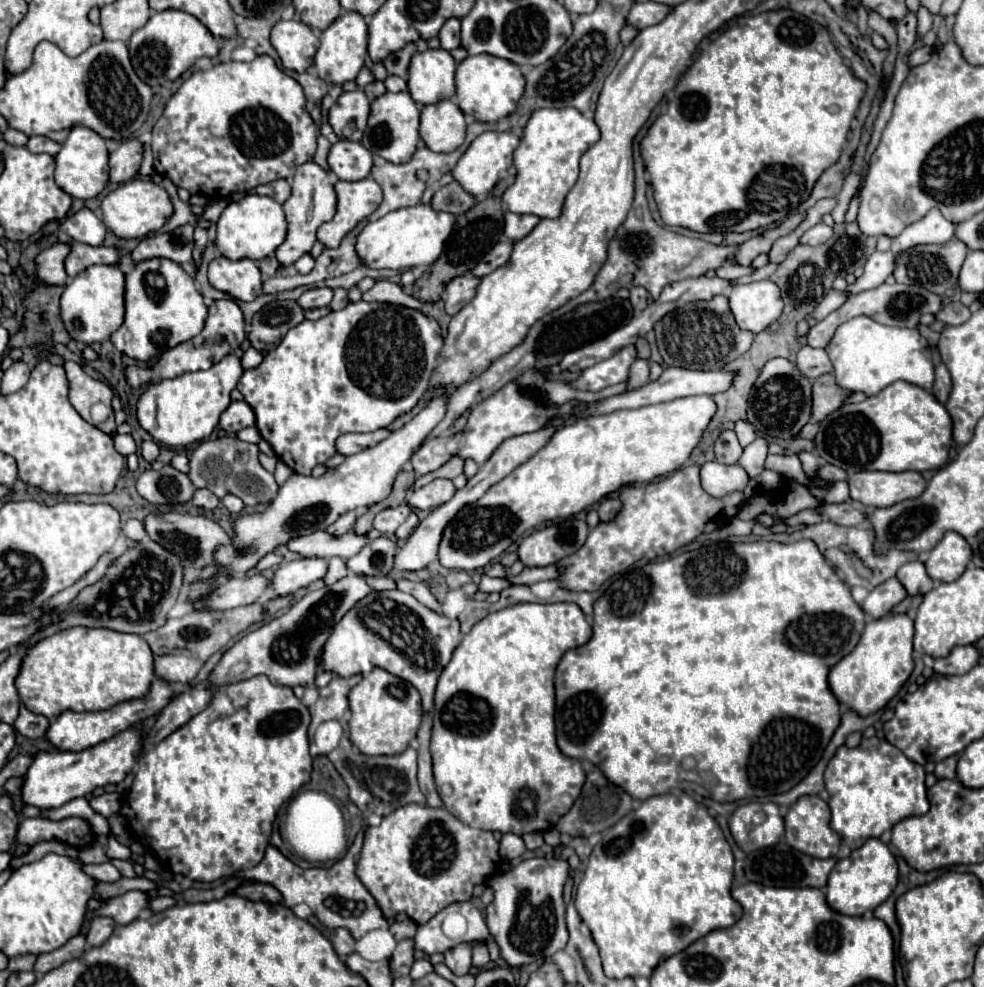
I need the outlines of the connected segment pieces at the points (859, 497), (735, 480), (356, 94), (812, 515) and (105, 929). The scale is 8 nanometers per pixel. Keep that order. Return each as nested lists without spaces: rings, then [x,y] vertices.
[[[863,470],[847,480],[851,498],[867,508],[889,508],[907,498],[917,498],[927,482],[919,472],[871,472]]]
[[[711,460],[701,466],[701,486],[713,498],[723,498],[725,494],[741,492],[745,490],[747,482],[749,476],[739,464],[727,466],[719,464],[717,460]]]
[[[363,90],[345,92],[329,110],[329,124],[341,140],[359,142],[369,116],[369,100]]]
[[[809,508],[809,510],[803,510],[803,512],[795,514],[795,516],[791,516],[791,518],[787,520],[787,526],[797,526],[797,524],[817,524],[817,522],[821,522],[821,520],[823,520],[823,514],[819,514],[819,512],[815,512],[813,508]]]
[[[99,916],[93,920],[89,932],[87,932],[87,944],[89,946],[101,946],[113,932],[115,928],[115,920],[107,918],[107,916]]]

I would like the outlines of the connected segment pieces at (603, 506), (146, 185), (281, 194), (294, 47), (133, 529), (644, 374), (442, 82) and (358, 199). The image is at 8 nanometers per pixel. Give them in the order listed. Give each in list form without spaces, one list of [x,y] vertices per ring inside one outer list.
[[[605,498],[605,500],[599,504],[599,510],[597,510],[597,512],[599,512],[599,518],[601,518],[603,522],[615,518],[615,514],[619,514],[619,506],[621,506],[619,498]]]
[[[133,178],[129,182],[117,186],[113,192],[109,192],[101,202],[101,210],[103,210],[105,226],[115,236],[119,236],[123,240],[129,240],[129,238],[145,238],[149,232],[161,230],[163,224],[173,214],[173,204],[171,204],[165,188],[153,184],[151,180]]]
[[[275,180],[275,182],[269,182],[269,184],[265,184],[265,186],[257,186],[255,192],[257,192],[257,194],[271,196],[271,198],[275,198],[279,204],[283,204],[283,202],[289,198],[289,194],[291,194],[291,186],[289,186],[287,180]]]
[[[279,20],[271,30],[271,44],[285,68],[305,72],[309,68],[309,58],[313,64],[319,38],[301,20]]]
[[[127,520],[127,524],[125,524],[123,532],[125,536],[138,542],[141,541],[141,538],[145,538],[145,536],[147,536],[147,532],[143,530],[141,520]]]
[[[637,358],[631,366],[627,390],[631,390],[631,386],[643,386],[643,382],[649,382],[649,364],[647,364],[647,360]]]
[[[443,50],[417,52],[409,66],[409,94],[419,104],[437,104],[455,94],[455,68],[453,56]]]
[[[363,178],[357,182],[337,182],[337,212],[335,218],[325,222],[317,238],[325,248],[337,248],[347,232],[351,232],[363,218],[373,214],[383,200],[381,186],[373,178]]]

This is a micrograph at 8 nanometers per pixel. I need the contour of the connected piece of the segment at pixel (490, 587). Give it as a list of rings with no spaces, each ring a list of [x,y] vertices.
[[[483,576],[481,582],[477,584],[477,590],[479,592],[485,592],[485,594],[491,594],[491,592],[501,592],[503,588],[511,586],[511,582],[503,580],[503,578],[489,578],[489,576]]]

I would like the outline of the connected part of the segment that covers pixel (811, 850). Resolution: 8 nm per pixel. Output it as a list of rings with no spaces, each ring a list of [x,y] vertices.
[[[819,796],[799,798],[785,814],[787,844],[815,858],[835,856],[839,852],[841,838],[831,830],[829,818],[829,806]]]

